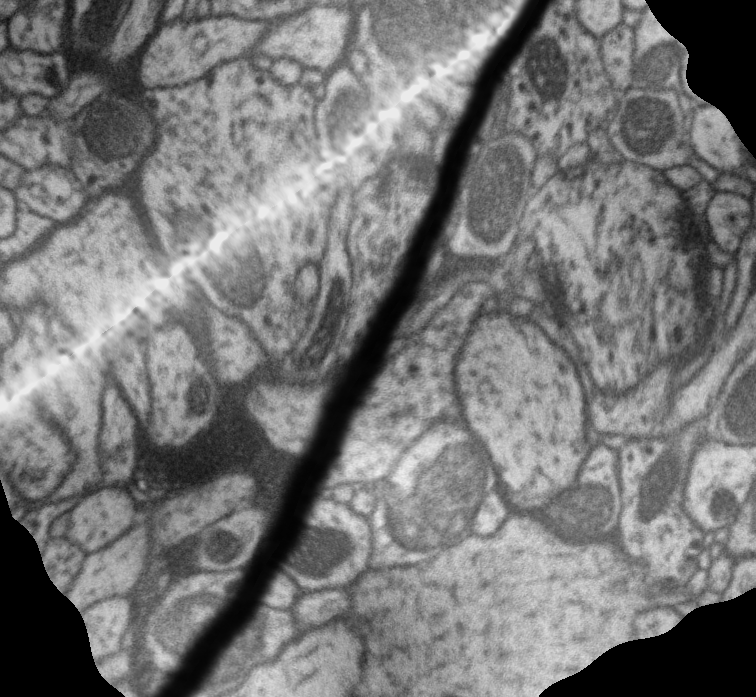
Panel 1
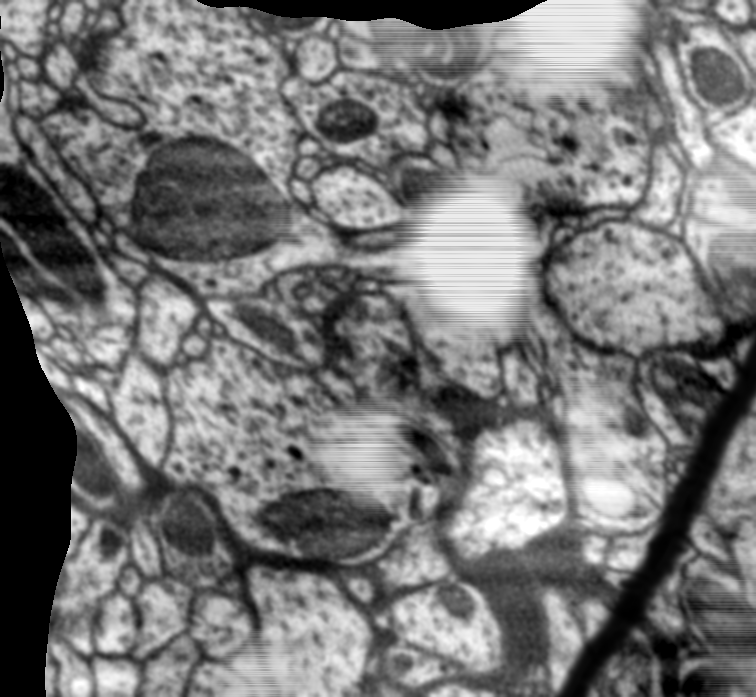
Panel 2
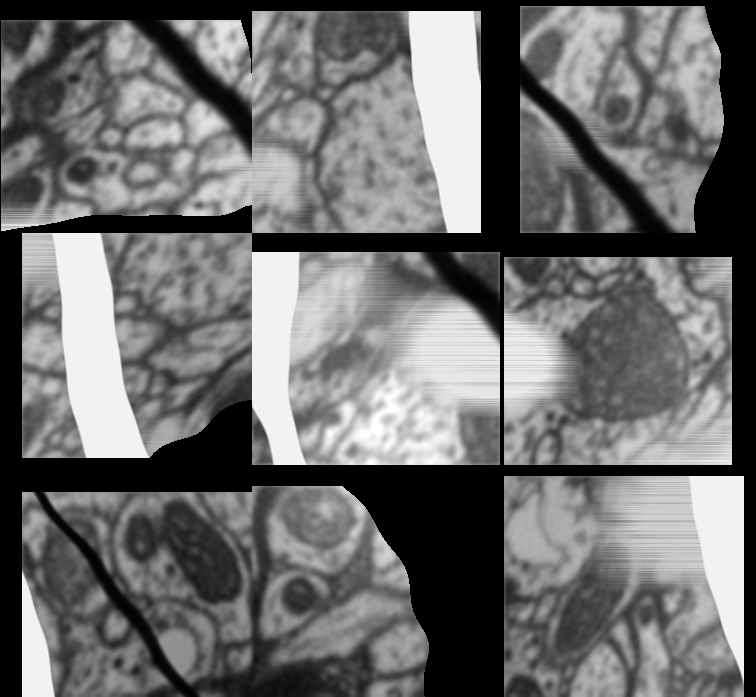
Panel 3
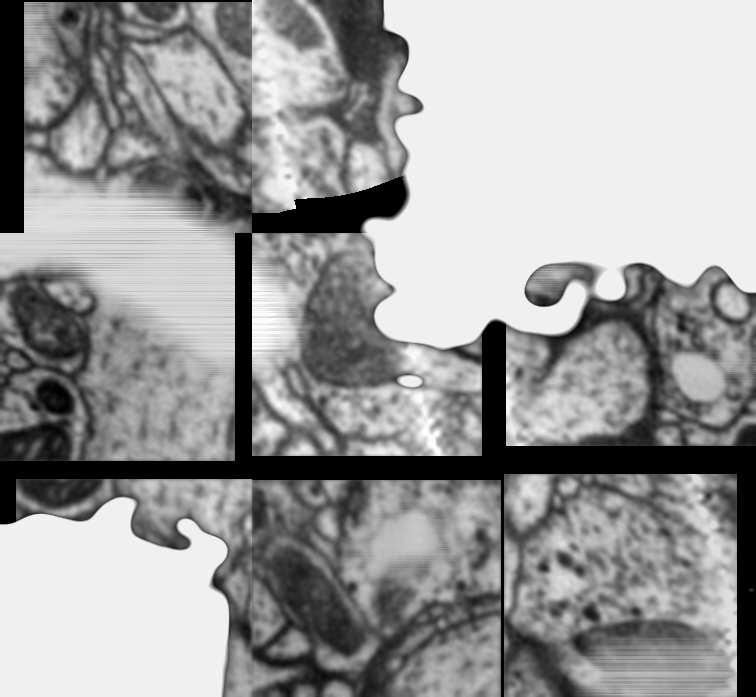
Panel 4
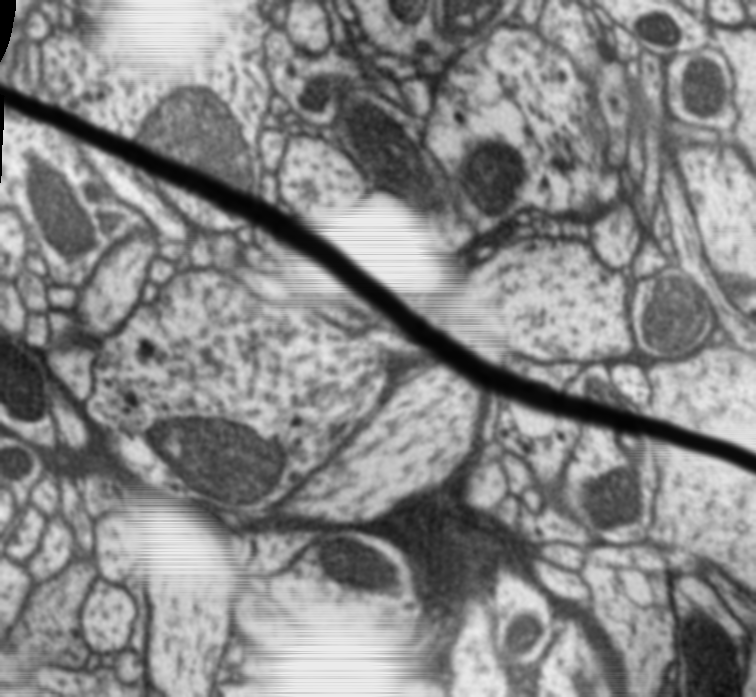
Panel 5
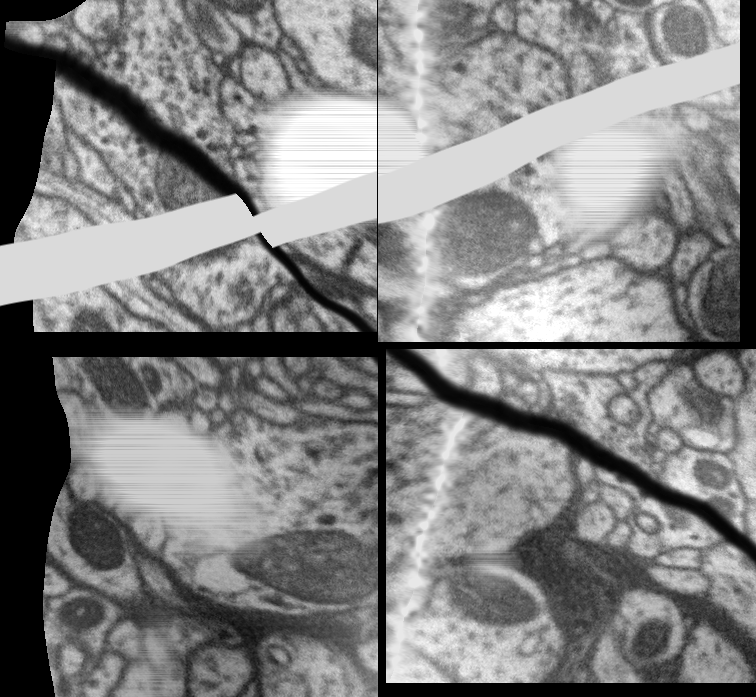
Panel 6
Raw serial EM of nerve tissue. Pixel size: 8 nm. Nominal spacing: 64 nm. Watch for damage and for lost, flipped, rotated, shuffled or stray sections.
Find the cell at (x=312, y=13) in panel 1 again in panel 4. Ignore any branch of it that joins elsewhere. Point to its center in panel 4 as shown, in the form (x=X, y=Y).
(x=527, y=499)

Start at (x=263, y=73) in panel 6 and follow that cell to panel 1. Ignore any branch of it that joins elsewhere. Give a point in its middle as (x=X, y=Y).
(x=599, y=10)

